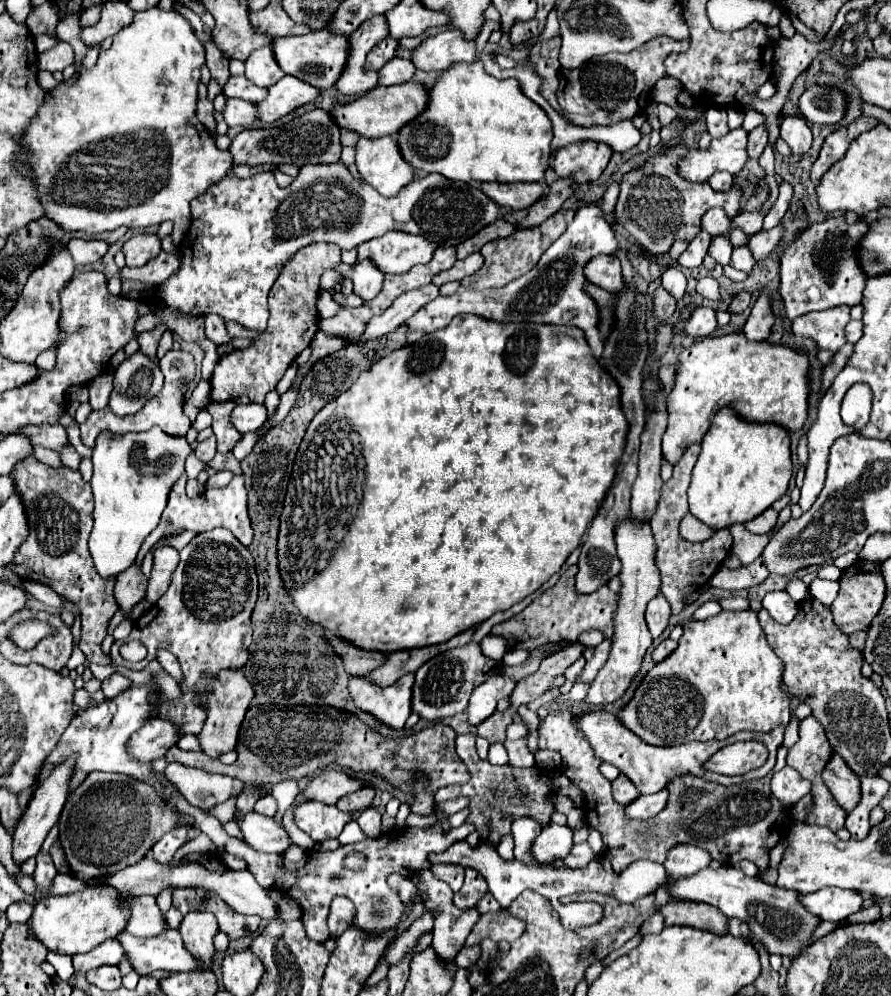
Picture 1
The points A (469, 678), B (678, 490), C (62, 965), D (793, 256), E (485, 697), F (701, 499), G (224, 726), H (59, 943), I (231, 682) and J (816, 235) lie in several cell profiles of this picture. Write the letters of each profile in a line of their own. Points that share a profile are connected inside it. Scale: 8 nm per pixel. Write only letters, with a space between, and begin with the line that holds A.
A
B
C
D J
E
F
G I
H

